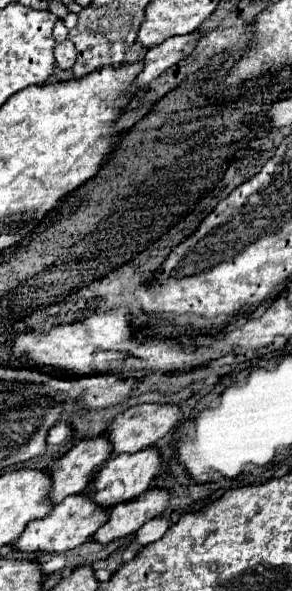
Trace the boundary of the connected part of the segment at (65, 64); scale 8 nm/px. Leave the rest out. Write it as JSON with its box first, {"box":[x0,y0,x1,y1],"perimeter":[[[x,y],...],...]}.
{"box":[54,40,76,70],"perimeter":[[[70,40],[58,44],[56,50],[54,50],[54,54],[56,54],[56,66],[60,70],[68,70],[76,62],[76,48],[74,48],[74,44]]]}

